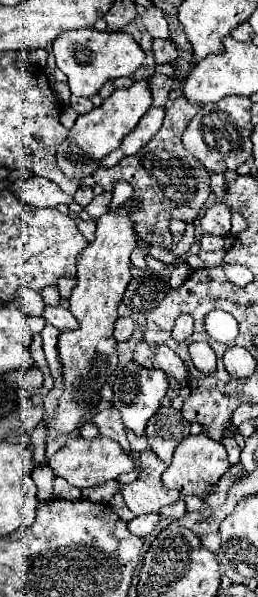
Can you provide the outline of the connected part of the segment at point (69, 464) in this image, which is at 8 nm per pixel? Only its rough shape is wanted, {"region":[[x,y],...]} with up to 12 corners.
{"region":[[70,439],[48,459],[78,489],[134,469],[120,443]]}

